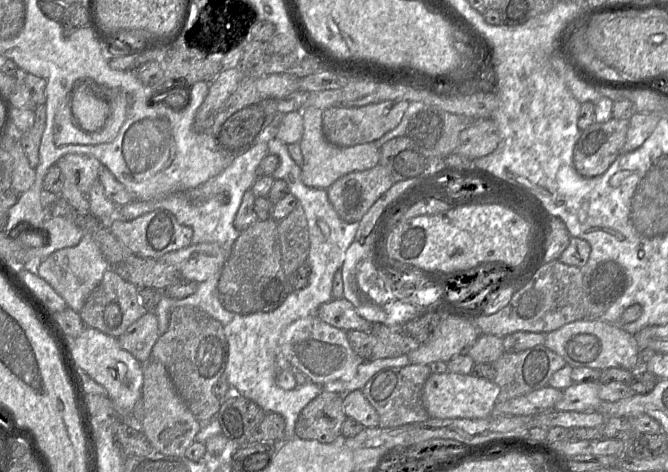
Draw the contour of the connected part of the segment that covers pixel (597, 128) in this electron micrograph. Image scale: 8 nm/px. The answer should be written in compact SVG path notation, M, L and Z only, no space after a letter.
M611 118L581 132L573 150L576 172L586 178L603 174L622 153L628 126L627 119Z

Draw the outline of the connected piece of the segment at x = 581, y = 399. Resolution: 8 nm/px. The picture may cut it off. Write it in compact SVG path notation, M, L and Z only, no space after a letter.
M598 381L572 383L563 390L562 398L555 404L555 410L561 411L595 411L601 402Z

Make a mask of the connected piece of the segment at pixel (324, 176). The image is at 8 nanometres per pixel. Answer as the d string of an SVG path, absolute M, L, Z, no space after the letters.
M314 107L302 110L303 135L299 145L303 156L301 180L306 186L327 189L336 180L349 173L368 170L378 165L380 149L374 143L364 143L352 147L338 147L330 143L323 132L322 115L323 111Z

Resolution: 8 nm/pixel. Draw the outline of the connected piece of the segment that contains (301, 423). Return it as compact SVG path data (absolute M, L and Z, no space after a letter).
M323 389L300 412L295 424L295 436L321 443L337 440L347 418L343 410L344 395Z

